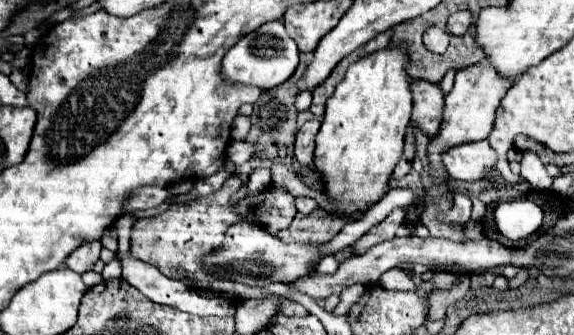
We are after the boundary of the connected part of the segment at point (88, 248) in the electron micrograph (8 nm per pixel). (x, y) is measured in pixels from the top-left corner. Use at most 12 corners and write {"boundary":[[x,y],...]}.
{"boundary":[[101,242],[81,244],[67,258],[79,274],[93,270],[101,254]]}

